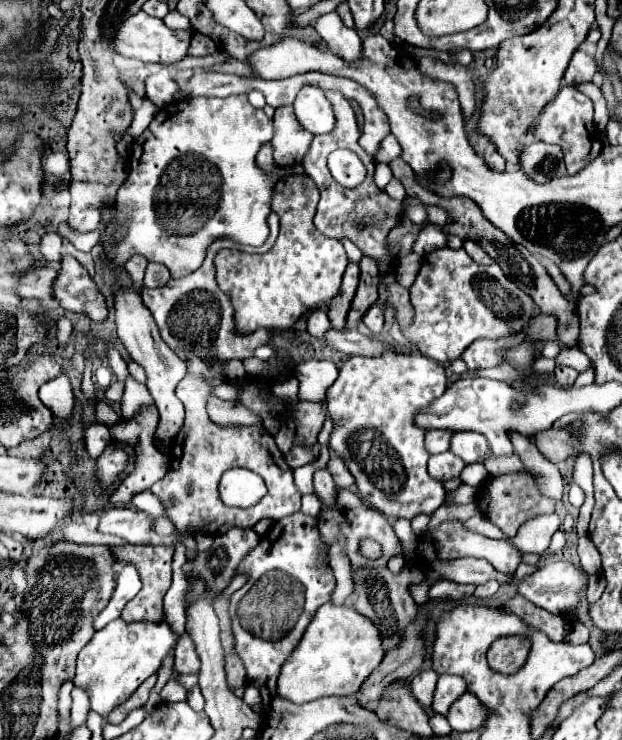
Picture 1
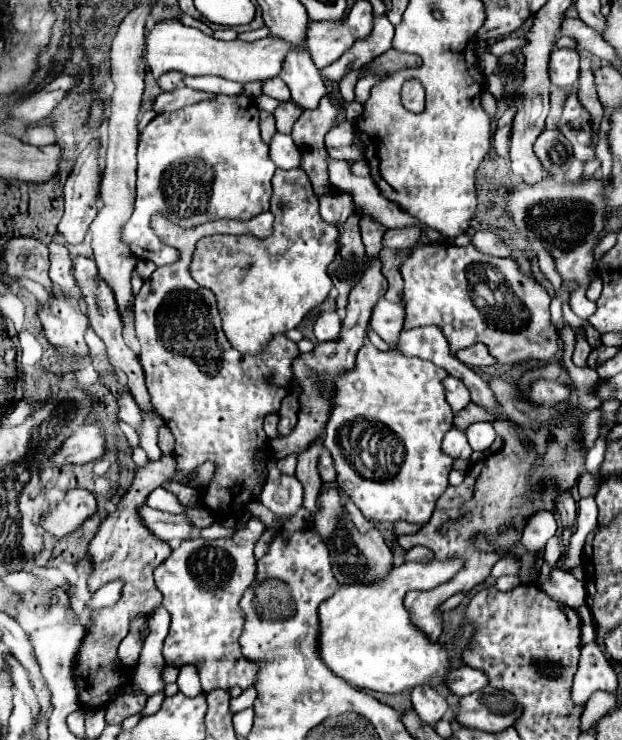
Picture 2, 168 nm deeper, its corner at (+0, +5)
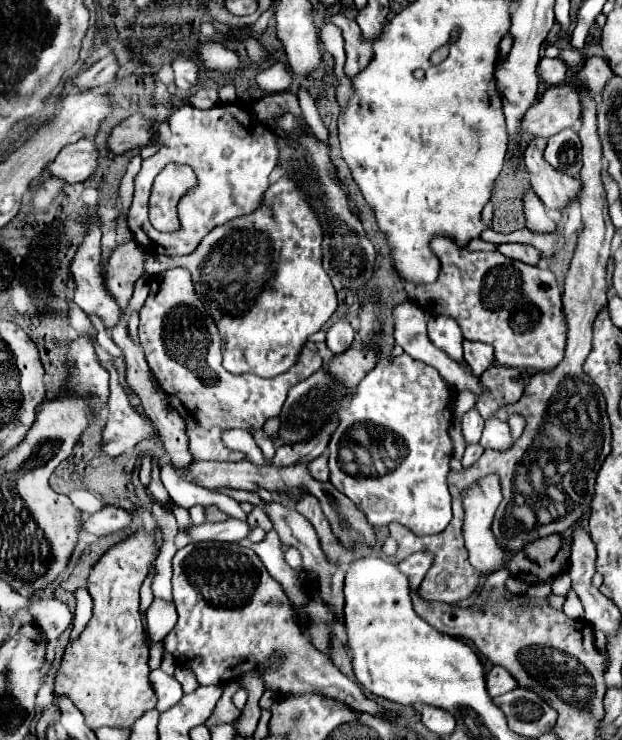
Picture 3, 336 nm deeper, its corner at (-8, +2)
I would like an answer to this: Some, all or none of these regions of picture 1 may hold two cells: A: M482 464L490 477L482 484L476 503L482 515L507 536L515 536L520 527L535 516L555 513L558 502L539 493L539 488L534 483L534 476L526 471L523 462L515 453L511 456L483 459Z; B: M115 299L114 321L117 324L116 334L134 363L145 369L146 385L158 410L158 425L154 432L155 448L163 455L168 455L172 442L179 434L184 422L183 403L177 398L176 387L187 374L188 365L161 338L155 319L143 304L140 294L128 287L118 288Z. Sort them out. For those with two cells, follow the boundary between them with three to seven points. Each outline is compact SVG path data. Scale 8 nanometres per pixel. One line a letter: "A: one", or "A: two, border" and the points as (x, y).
A: two, border (525, 471), (517, 470), (490, 477)
B: one

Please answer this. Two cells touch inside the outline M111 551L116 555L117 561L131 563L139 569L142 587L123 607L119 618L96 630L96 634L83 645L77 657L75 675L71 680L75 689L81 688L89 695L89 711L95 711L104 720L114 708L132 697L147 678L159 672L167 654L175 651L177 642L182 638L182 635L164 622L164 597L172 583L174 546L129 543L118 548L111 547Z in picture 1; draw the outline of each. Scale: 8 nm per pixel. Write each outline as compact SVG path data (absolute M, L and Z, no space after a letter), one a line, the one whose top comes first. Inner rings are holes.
M121 545L120 547L111 547L111 551L116 555L116 559L123 564L131 563L139 569L140 581L142 587L137 592L131 601L123 607L121 614L124 622L164 622L164 597L167 590L169 590L172 583L172 561L174 558L174 546L163 545Z
M121 617L116 618L104 628L96 630L96 634L83 645L82 650L79 651L75 675L71 681L75 684L75 689L81 688L89 695L89 711L95 711L105 720L114 708L132 697L135 690L138 690L147 678L159 672L159 669L163 666L163 660L167 658L169 652L175 651L180 638L182 638L182 635L172 630L167 622L138 621L127 623Z

